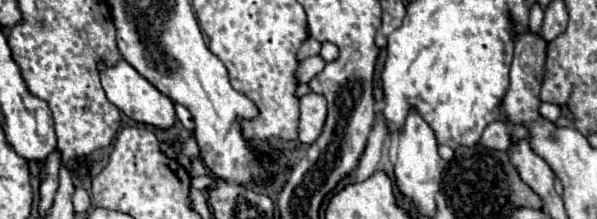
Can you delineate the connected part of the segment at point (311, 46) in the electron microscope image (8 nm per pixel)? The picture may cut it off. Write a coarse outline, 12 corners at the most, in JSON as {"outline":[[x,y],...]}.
{"outline":[[313,38],[301,44],[297,60],[319,54],[321,44]]}

